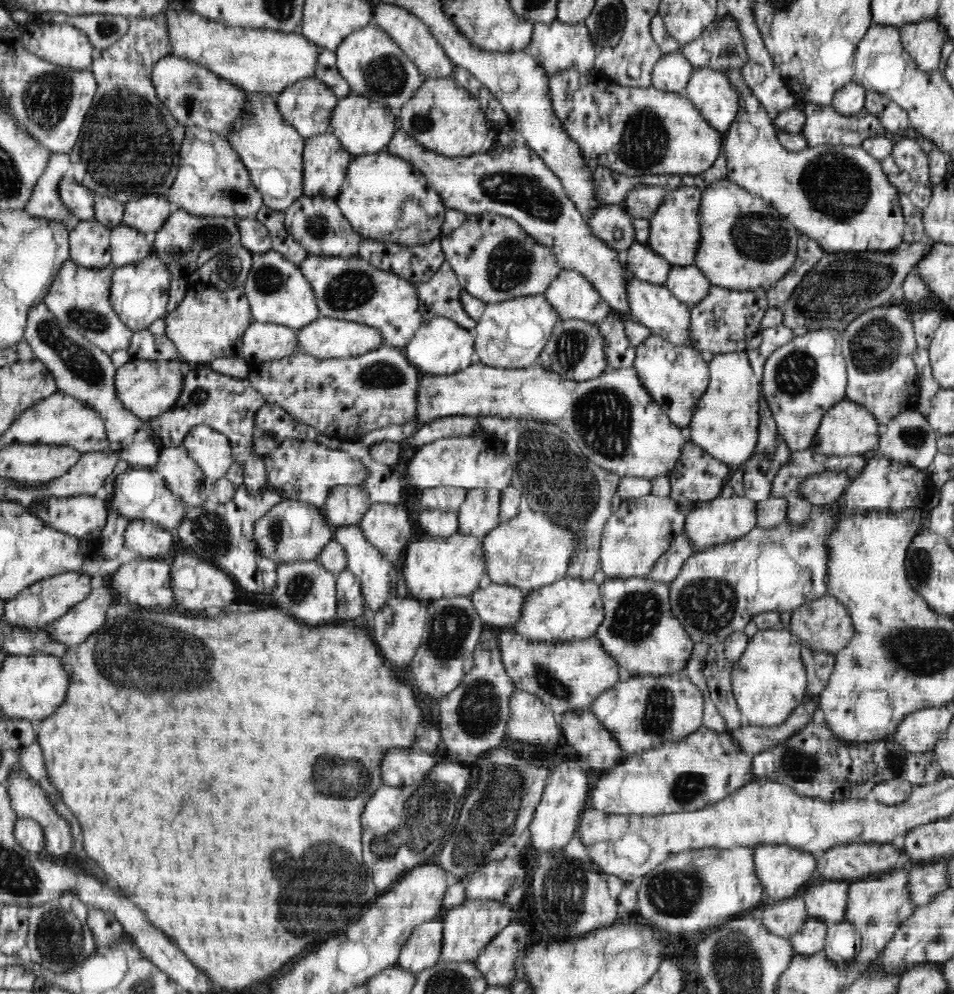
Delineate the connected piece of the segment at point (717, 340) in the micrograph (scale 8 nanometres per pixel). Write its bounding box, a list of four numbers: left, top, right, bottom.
[691,285,768,358]

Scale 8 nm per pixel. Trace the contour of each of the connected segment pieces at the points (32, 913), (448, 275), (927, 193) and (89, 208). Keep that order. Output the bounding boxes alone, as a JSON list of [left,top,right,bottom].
[[27,892,98,973],[416,261,477,332],[881,138,934,210],[58,172,96,221]]

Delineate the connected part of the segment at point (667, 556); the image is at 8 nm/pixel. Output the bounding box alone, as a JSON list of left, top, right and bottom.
[647,531,695,584]

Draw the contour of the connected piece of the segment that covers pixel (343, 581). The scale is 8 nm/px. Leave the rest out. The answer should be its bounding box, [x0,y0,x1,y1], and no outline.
[336,569,364,621]

